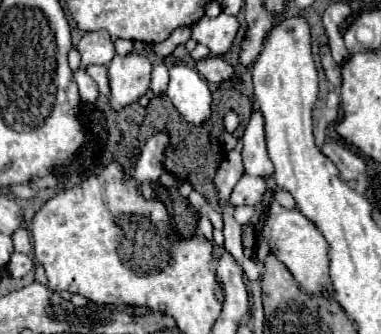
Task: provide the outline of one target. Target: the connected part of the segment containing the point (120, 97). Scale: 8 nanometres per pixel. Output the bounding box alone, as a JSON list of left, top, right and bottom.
[109,53,151,107]

